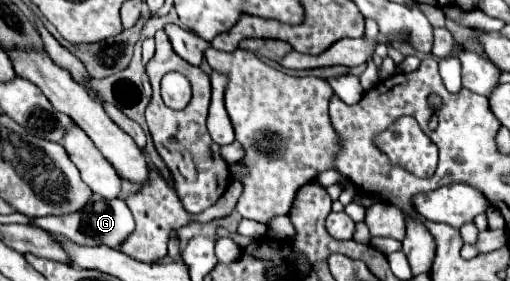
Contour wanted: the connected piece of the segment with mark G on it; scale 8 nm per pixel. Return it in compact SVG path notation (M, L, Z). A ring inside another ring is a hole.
M92 195L88 201L88 207L84 211L76 211L74 215L46 215L34 219L34 225L52 233L60 233L68 237L70 241L78 245L108 245L118 247L132 231L134 231L134 219L130 209L124 205L122 199L104 199L100 195Z

